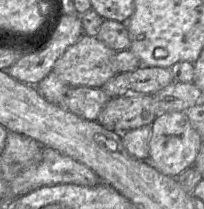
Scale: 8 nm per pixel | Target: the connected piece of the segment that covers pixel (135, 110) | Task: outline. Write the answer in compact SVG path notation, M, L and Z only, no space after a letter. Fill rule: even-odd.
M126 95L111 98L101 110L97 122L118 135L150 126L159 116L152 95Z

